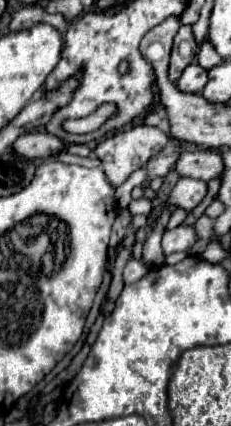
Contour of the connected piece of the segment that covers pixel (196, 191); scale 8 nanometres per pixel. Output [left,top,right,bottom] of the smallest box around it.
[167,177,207,211]

